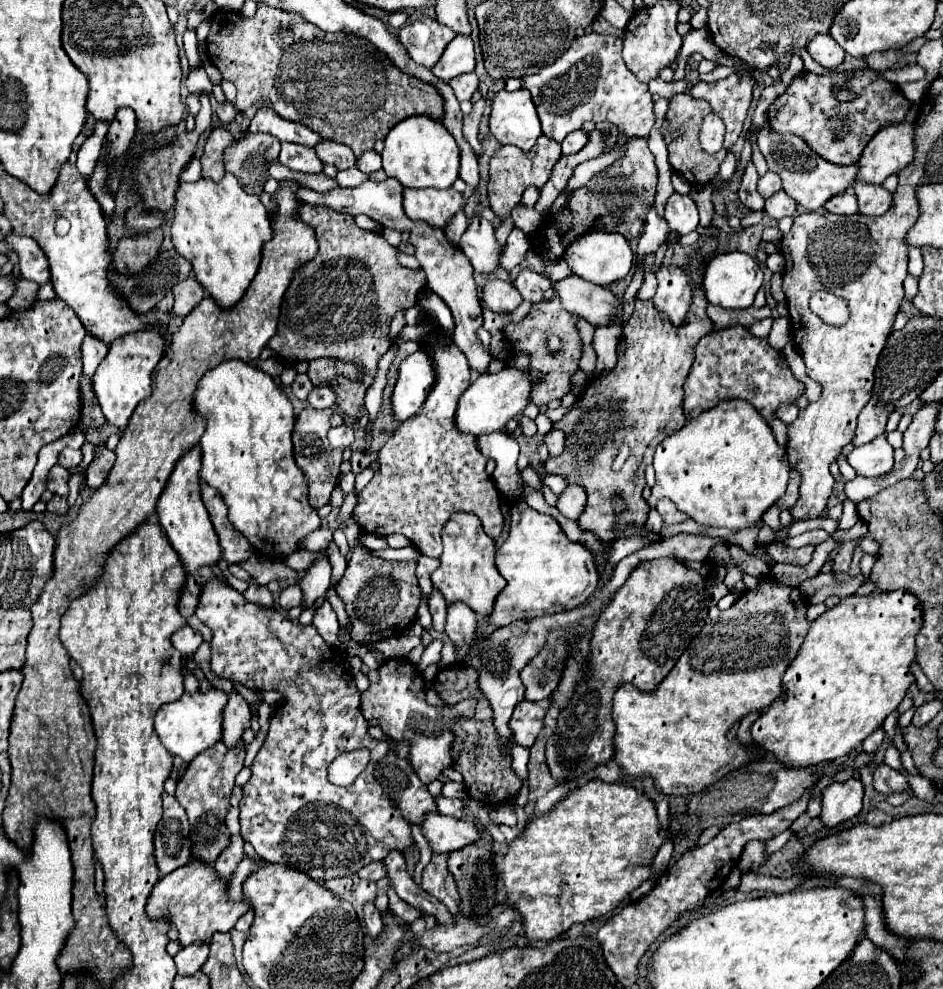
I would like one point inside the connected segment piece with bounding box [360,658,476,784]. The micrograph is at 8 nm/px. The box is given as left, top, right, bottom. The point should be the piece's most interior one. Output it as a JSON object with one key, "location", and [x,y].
{"location":[398,702]}

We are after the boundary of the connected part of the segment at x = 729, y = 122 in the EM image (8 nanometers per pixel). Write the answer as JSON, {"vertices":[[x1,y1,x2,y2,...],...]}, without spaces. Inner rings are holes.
{"vertices":[[752,74,724,78,710,84,696,82,690,88,690,96,708,100,712,110,724,120,726,128,724,146,726,148,730,148,742,134,742,126,744,126,744,120,752,102,752,88,754,88]]}

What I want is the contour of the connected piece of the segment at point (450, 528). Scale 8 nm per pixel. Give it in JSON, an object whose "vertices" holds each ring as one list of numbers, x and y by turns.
{"vertices":[[456,512,442,532,442,542,444,552,440,556,440,568,432,572,434,588,442,592,446,604,464,602,478,616,488,616,494,610,496,596,506,586,506,580,500,576,494,564,496,556,494,540,484,534,484,530,480,528,480,520,476,520,476,516]]}

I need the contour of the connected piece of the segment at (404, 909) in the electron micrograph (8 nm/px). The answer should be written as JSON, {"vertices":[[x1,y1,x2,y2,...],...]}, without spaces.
{"vertices":[[392,886,389,887,387,896,389,898,389,909,395,913,400,920,405,921,404,923,411,923,423,915,420,910,415,909,401,900]]}

